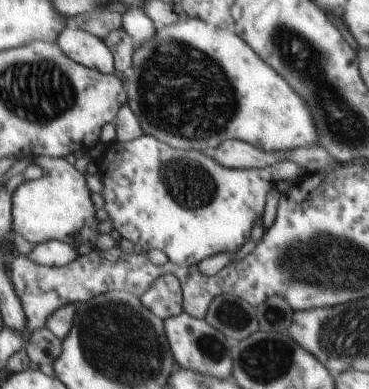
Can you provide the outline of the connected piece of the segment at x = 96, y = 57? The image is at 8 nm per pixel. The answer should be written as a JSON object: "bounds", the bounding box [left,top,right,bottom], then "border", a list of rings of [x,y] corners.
{"bounds":[56,24,115,74],"border":[[[68,24],[61,29],[56,39],[58,39],[56,45],[66,54],[66,57],[78,64],[103,74],[115,73],[112,54],[100,38]]]}

